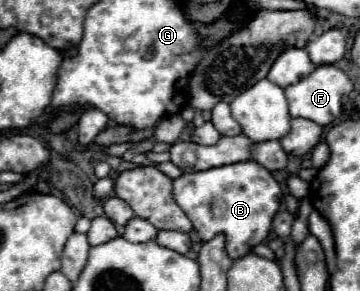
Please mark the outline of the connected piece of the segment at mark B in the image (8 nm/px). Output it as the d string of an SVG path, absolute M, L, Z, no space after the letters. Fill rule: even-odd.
M255 161L231 163L207 171L189 171L173 181L173 195L199 231L201 241L223 233L231 259L247 255L269 235L271 221L281 205L281 187L275 177Z

